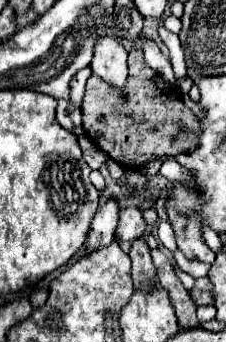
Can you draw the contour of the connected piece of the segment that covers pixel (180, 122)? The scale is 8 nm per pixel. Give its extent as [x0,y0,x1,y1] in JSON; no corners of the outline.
[82,49,200,171]

